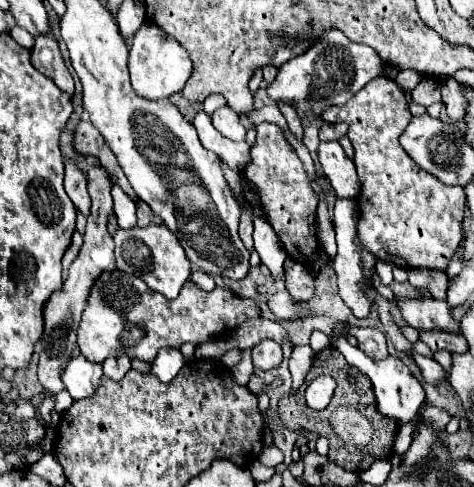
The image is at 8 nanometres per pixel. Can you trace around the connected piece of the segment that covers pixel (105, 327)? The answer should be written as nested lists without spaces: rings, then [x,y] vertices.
[[[115,269],[113,273],[103,273],[91,289],[87,307],[77,333],[77,343],[81,353],[89,361],[103,363],[107,357],[127,355],[129,359],[153,361],[157,351],[163,347],[179,349],[183,343],[207,343],[211,339],[223,337],[235,325],[259,317],[255,301],[245,301],[233,291],[215,287],[213,291],[203,291],[193,281],[187,281],[177,299],[169,301],[161,293],[153,293],[143,279],[135,275],[125,275]]]

